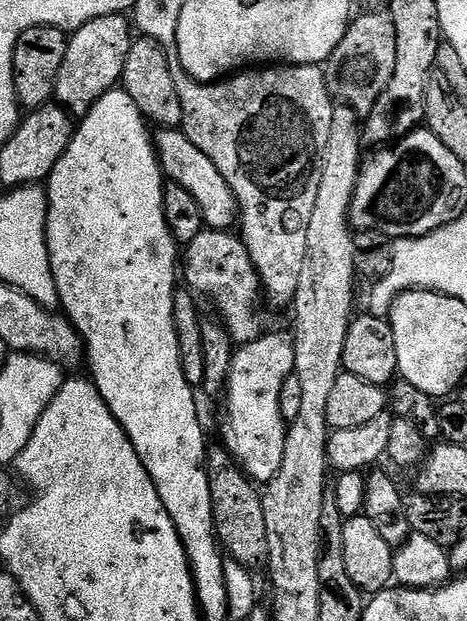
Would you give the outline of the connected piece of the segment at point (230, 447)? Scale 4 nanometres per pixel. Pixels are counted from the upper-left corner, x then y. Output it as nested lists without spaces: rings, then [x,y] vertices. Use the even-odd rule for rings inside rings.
[[[263,333],[254,342],[239,345],[234,351],[232,368],[228,372],[224,399],[226,398],[226,419],[222,422],[221,445],[235,458],[246,477],[255,484],[265,484],[280,472],[280,460],[284,460],[284,440],[288,423],[280,412],[280,392],[284,380],[294,373],[294,340],[289,333]]]

